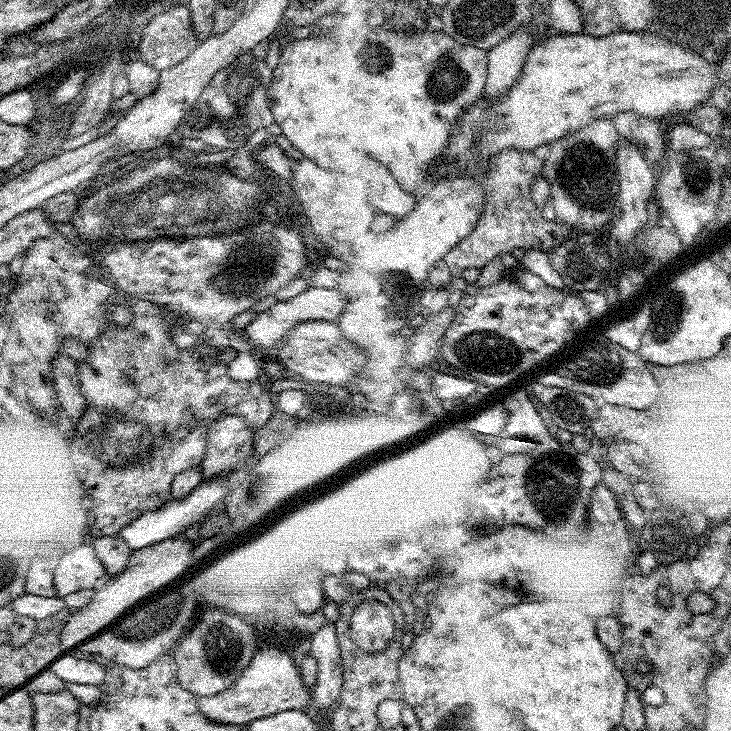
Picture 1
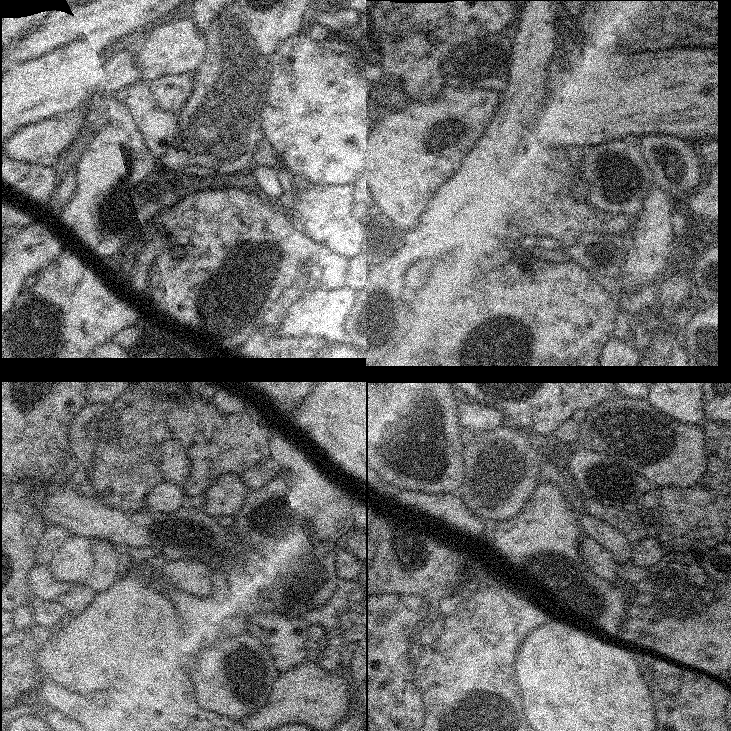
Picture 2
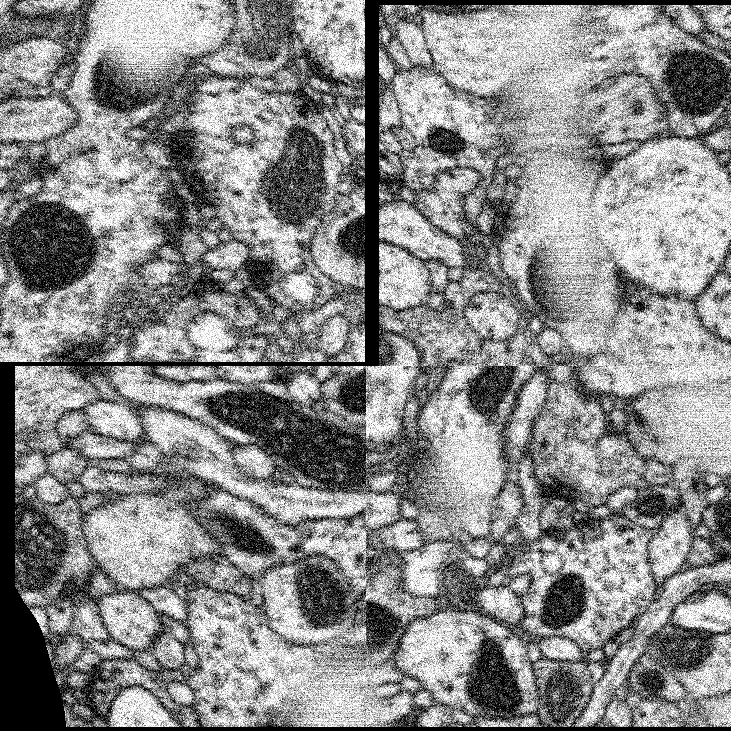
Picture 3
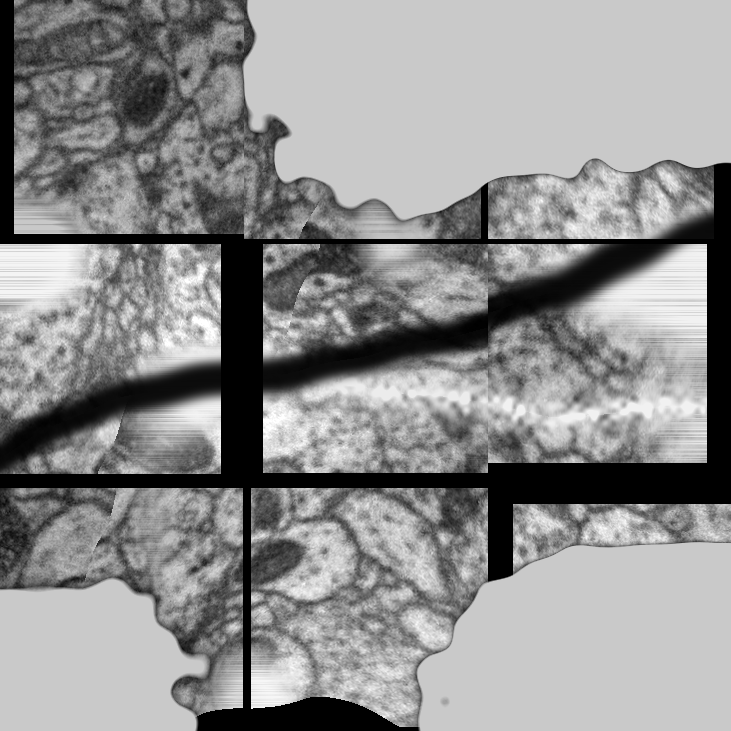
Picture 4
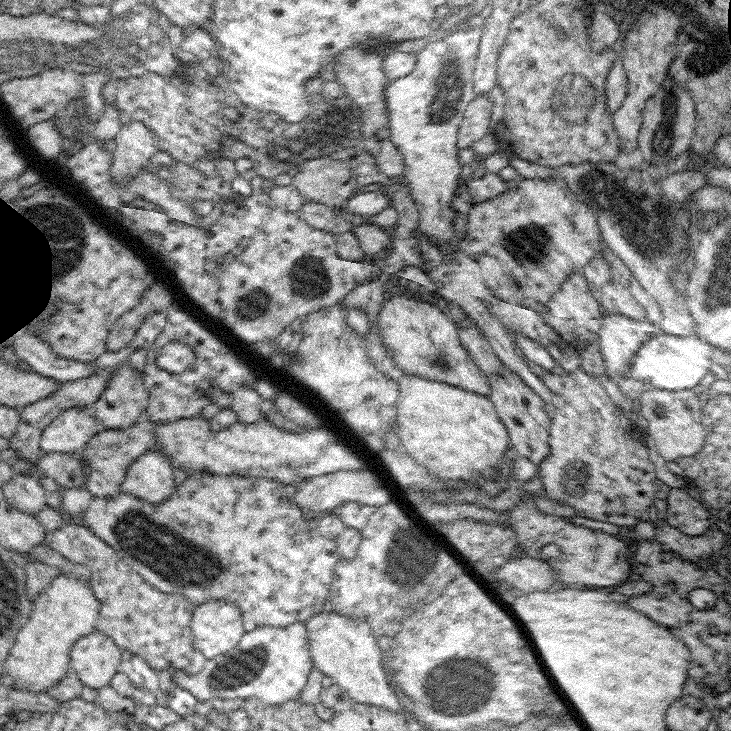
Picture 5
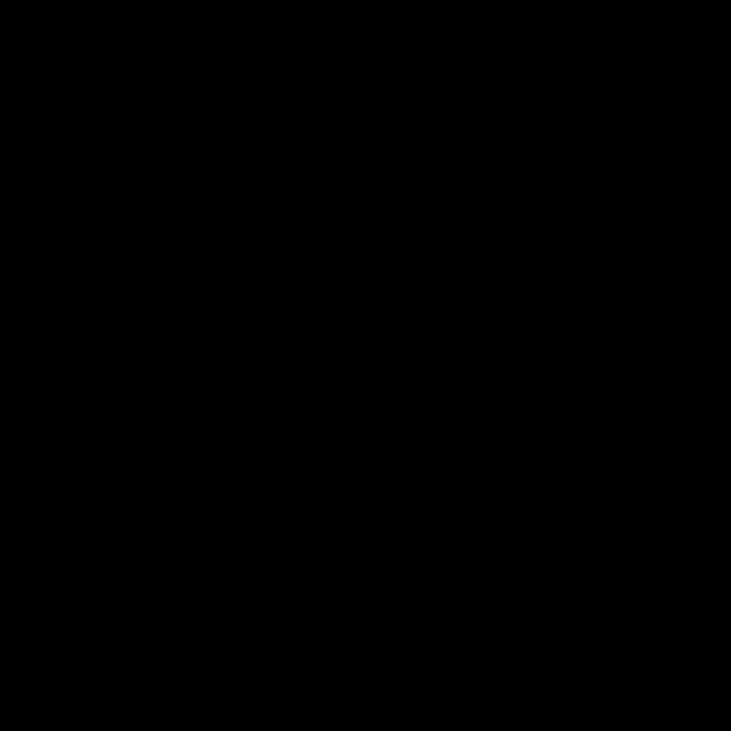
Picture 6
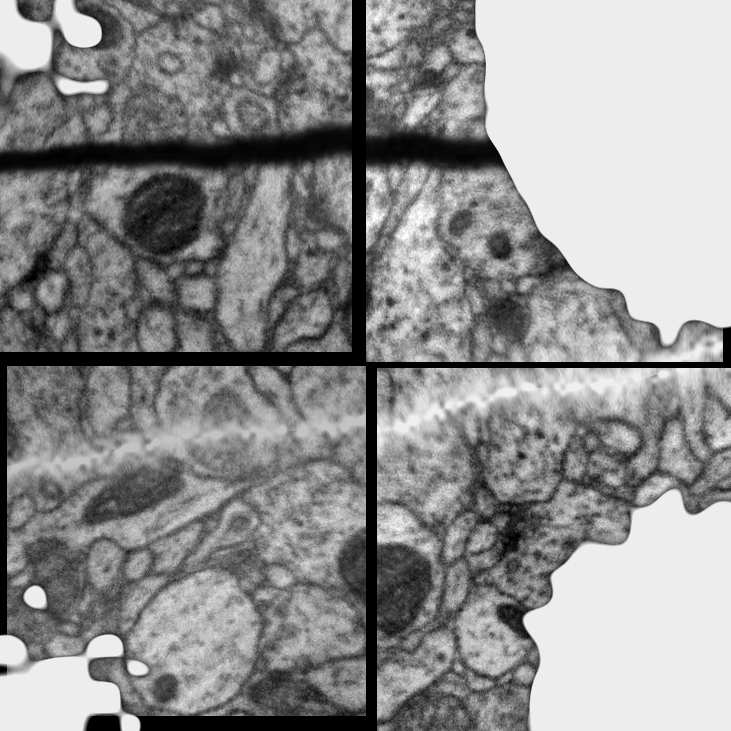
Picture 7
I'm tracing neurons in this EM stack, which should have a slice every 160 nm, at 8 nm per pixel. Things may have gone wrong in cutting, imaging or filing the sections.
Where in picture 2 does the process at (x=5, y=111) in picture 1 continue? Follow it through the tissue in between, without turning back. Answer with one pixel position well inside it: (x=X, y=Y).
(x=41, y=143)

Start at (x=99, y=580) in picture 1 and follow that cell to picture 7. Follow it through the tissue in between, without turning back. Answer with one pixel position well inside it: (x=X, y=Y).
(x=720, y=432)

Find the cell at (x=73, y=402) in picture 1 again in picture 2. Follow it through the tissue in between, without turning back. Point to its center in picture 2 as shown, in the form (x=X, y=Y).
(x=104, y=388)

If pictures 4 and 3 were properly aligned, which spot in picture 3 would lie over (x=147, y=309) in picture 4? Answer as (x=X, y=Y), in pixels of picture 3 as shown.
(x=227, y=278)

